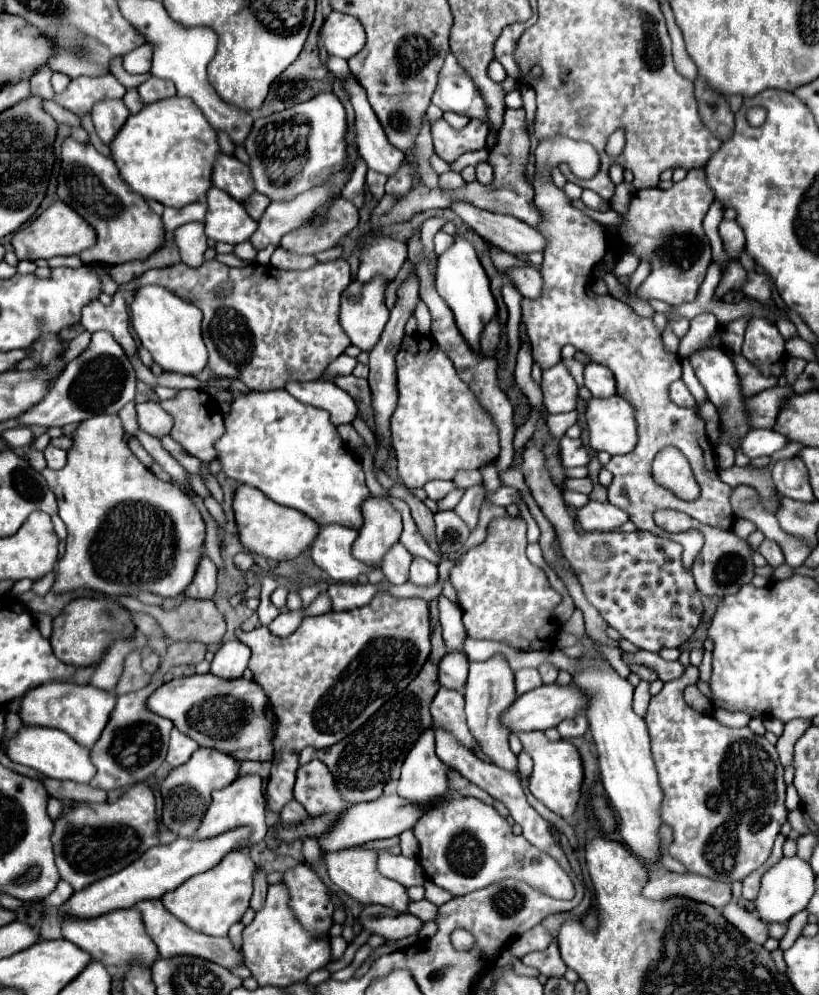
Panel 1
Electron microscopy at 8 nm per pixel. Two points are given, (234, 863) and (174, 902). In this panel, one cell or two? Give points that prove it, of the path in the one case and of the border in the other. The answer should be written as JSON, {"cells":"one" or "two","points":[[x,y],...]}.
{"cells":"one","points":[[211,896]]}

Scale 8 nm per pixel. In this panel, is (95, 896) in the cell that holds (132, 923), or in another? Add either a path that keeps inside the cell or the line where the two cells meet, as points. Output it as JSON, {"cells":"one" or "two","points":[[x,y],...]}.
{"cells":"two","points":[[60,919],[66,916],[79,919],[96,918],[100,917],[101,914],[111,913],[113,910],[129,909],[136,906]]}

